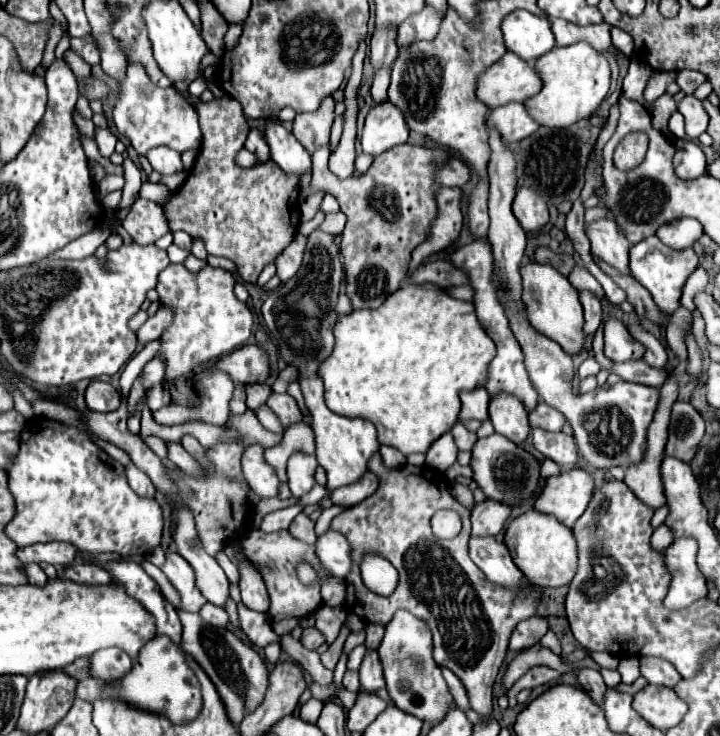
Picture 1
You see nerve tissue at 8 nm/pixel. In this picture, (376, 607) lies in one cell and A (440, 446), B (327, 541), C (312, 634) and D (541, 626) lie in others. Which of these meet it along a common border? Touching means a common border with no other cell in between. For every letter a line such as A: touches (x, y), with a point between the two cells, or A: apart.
A: touches (434, 468)
B: touches (349, 549)
C: apart
D: touches (514, 628)

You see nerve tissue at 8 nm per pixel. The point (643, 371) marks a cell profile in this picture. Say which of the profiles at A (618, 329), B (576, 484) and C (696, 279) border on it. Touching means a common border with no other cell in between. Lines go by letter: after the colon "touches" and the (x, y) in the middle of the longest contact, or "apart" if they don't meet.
A: touches (627, 360)
B: apart
C: apart

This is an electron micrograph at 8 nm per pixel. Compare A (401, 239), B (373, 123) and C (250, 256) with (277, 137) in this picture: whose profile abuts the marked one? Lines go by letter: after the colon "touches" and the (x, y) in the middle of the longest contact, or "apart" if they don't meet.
A: touches (311, 163)
B: apart
C: touches (282, 170)

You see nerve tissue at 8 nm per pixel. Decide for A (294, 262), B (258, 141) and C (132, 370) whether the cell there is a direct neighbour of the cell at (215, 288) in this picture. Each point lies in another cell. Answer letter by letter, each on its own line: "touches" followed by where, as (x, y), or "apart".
A: apart
B: apart
C: touches (157, 349)

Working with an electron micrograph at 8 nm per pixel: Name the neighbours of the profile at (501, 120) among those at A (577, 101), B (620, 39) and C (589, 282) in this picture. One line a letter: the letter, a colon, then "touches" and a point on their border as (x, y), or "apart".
A: touches (530, 114)
B: apart
C: apart

